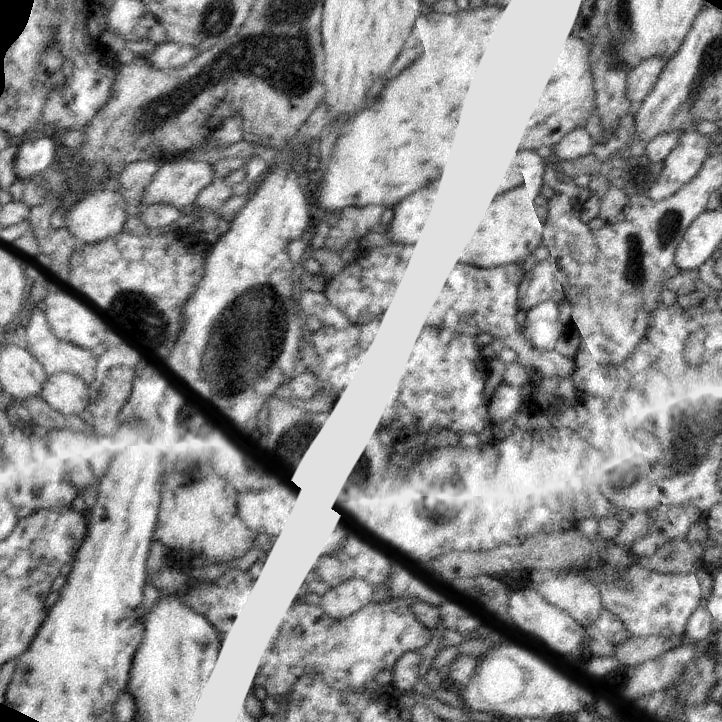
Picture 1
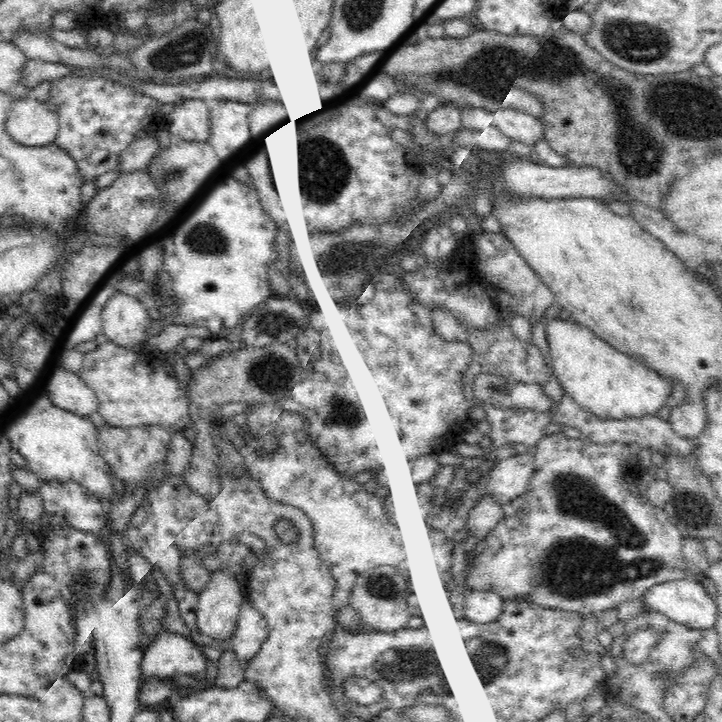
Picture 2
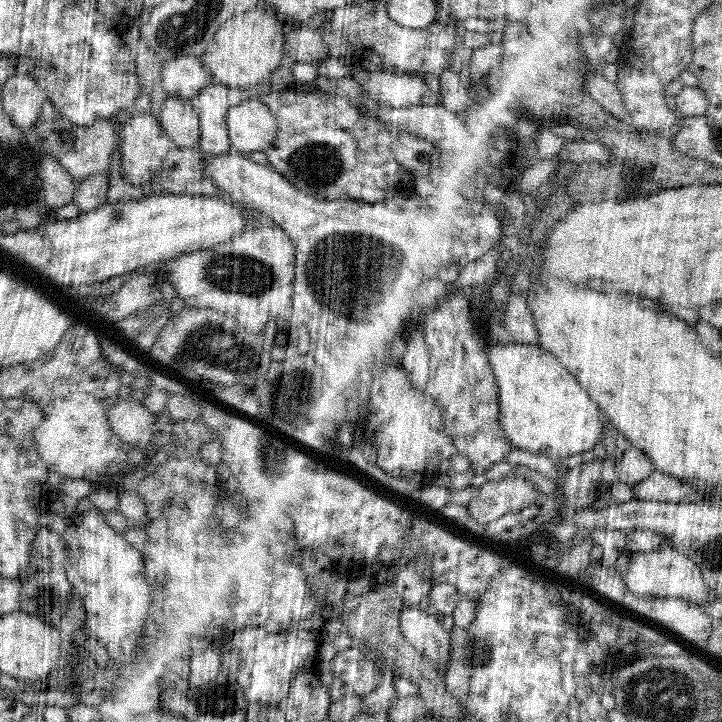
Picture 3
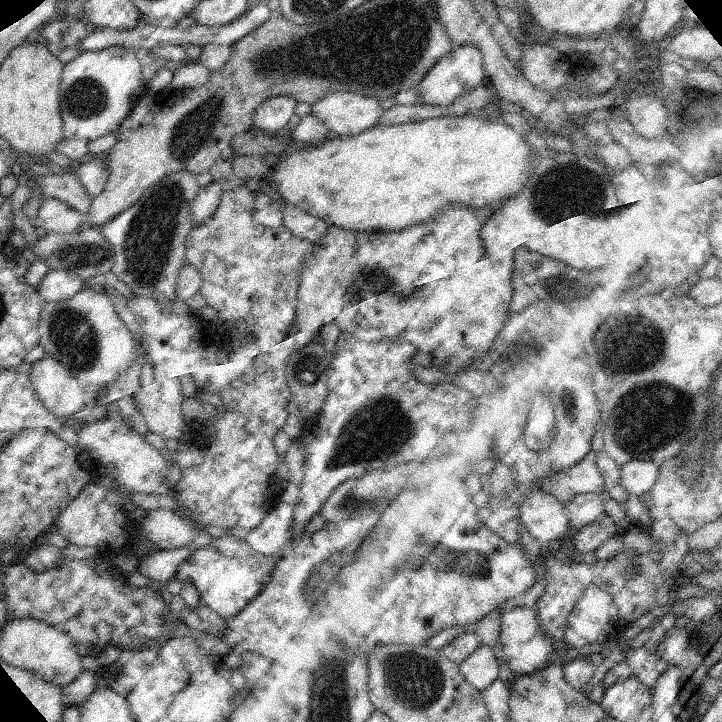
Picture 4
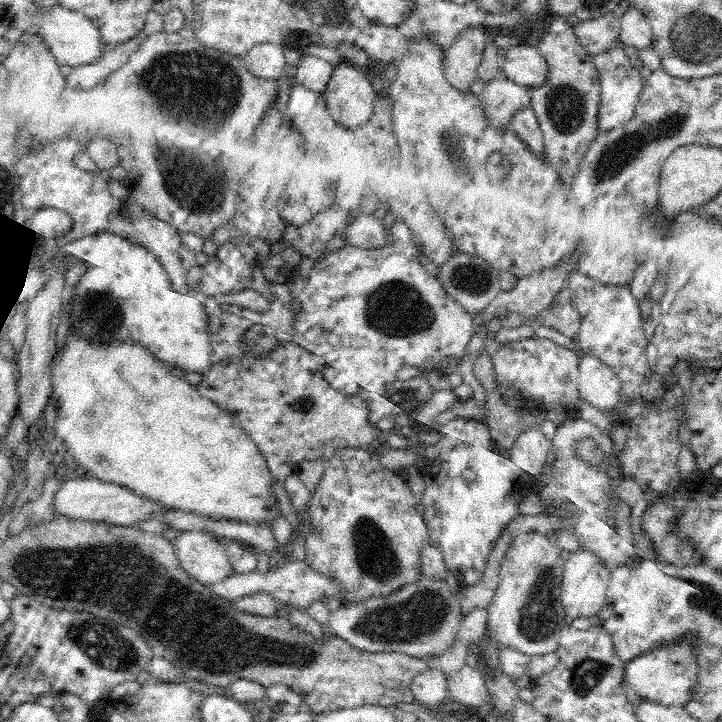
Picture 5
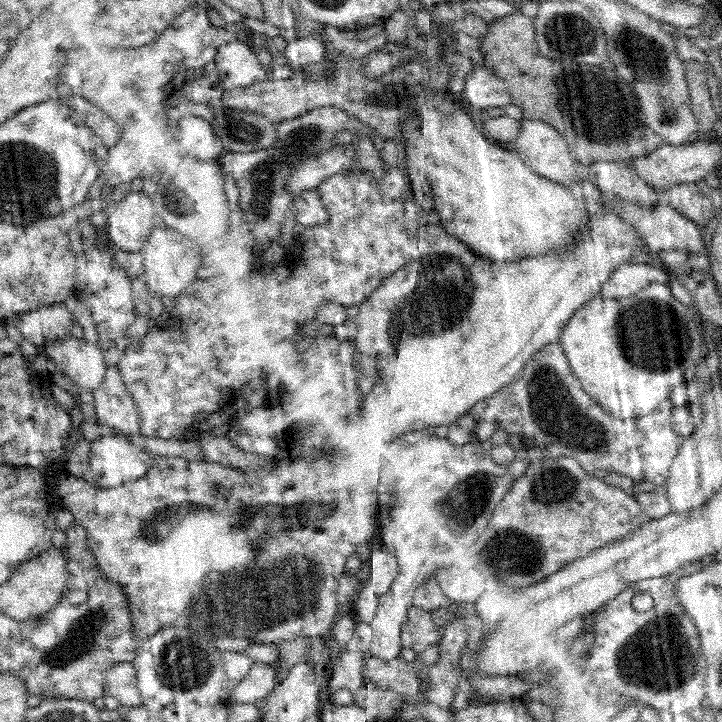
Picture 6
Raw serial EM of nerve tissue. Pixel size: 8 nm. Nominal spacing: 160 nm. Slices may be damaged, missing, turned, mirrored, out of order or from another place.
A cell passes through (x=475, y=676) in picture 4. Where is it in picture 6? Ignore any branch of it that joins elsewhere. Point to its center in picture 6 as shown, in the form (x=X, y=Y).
(x=260, y=681)

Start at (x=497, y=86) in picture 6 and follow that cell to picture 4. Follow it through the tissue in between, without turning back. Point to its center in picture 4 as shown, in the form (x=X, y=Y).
(x=273, y=115)

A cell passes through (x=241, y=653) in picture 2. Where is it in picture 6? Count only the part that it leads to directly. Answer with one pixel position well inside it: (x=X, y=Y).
(x=293, y=704)

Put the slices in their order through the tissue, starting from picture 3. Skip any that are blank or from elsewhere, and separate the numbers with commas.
3, 1, 2, 5, 4, 6

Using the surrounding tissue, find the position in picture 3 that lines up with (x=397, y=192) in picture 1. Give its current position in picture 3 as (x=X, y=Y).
(x=548, y=344)

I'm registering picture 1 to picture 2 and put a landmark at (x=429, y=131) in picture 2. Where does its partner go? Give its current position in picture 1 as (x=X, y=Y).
(x=161, y=214)

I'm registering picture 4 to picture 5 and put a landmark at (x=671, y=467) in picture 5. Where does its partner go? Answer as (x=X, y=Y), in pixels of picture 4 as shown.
(x=75, y=524)

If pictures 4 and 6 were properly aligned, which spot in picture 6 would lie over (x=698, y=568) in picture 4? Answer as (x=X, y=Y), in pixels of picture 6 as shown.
(x=473, y=720)

